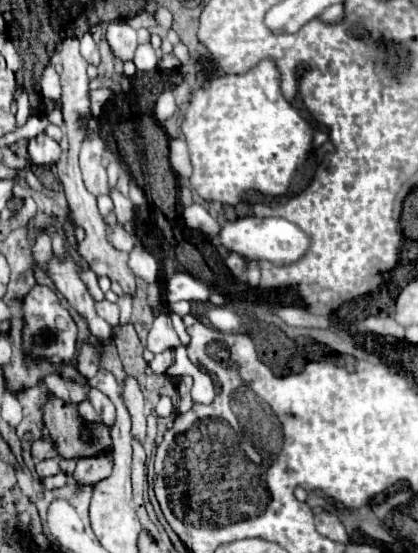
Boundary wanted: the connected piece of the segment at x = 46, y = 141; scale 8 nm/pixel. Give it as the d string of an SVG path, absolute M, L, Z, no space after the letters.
M46 133L30 139L28 145L28 161L32 165L54 165L60 159L60 145L50 139Z

